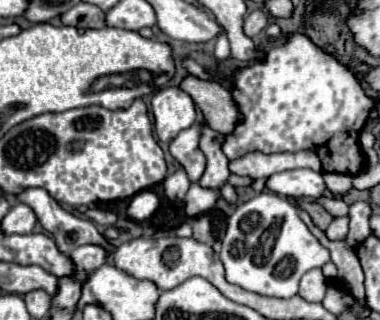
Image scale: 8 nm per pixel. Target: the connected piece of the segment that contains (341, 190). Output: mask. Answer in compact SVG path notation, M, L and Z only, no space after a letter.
M329 172L324 173L323 176L327 188L338 198L346 196L352 190L352 176Z

